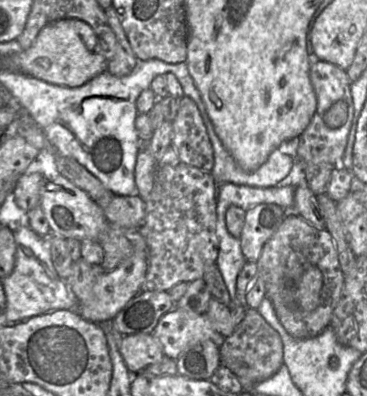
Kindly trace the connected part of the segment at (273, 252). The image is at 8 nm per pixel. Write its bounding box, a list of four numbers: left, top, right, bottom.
[256,213,344,339]

